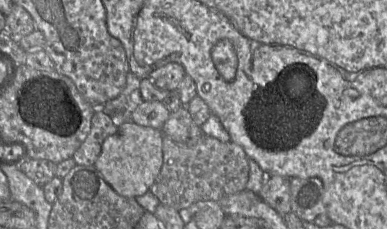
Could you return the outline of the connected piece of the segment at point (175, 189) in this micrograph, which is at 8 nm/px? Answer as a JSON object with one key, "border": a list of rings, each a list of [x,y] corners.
{"border":[[[163,135],[163,164],[149,189],[160,203],[177,211],[198,201],[219,201],[224,196],[246,190],[249,180],[249,157],[238,144],[203,136],[193,145],[179,144]]]}

